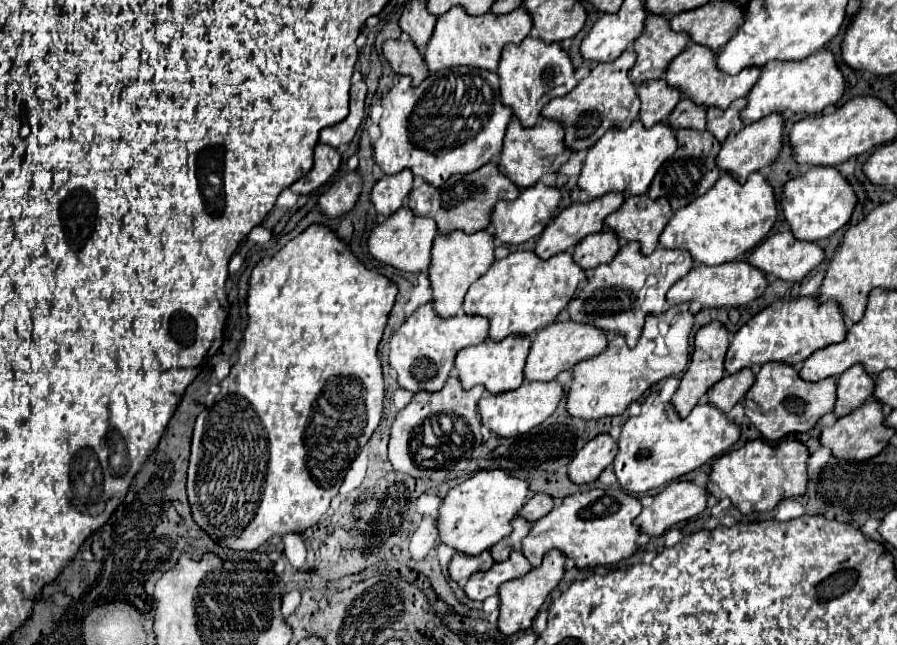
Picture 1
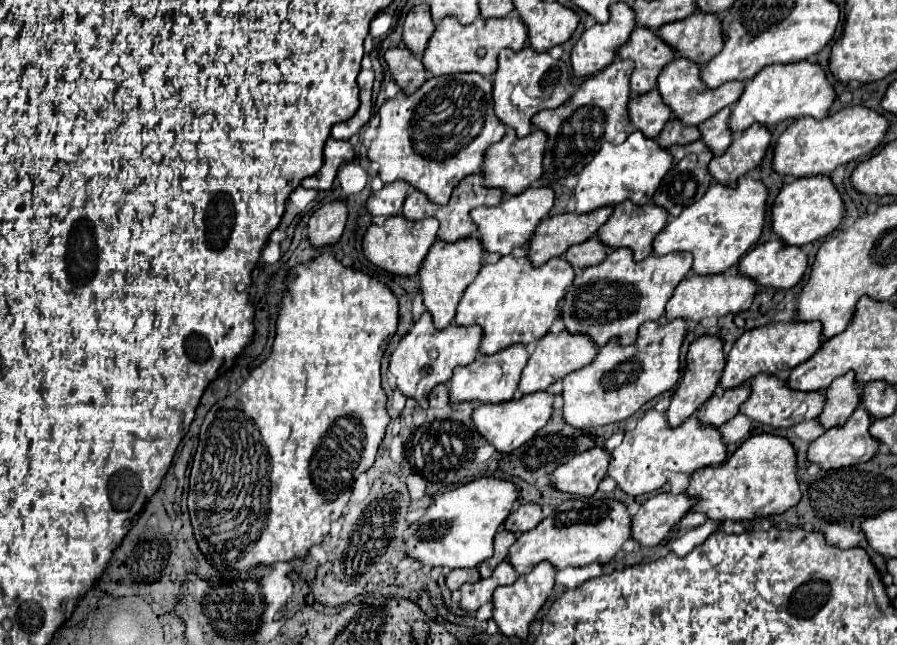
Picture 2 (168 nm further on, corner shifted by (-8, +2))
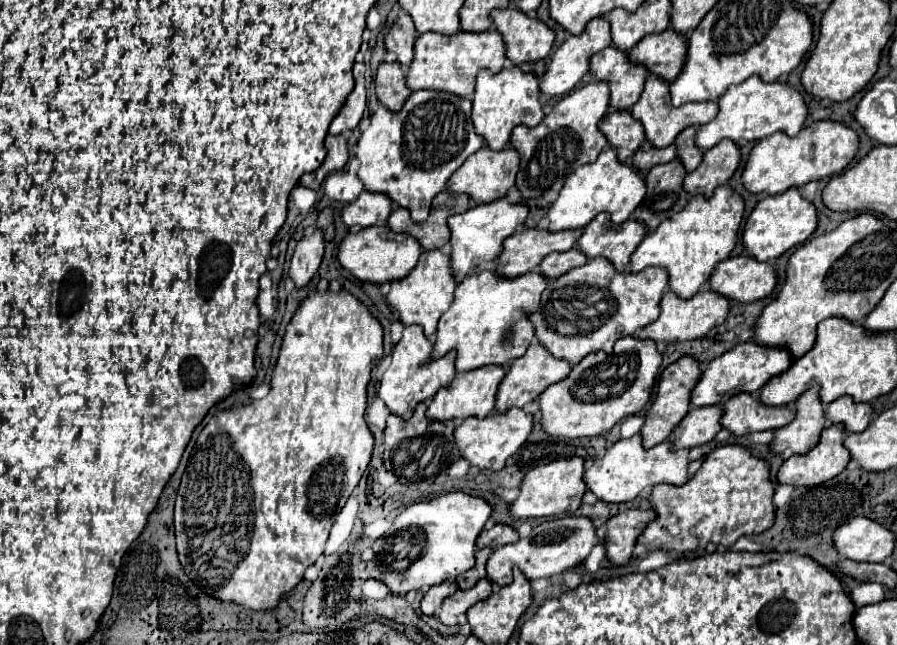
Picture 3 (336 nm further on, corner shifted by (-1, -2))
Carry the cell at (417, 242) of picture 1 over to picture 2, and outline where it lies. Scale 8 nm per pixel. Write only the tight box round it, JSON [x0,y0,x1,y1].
[362,216,438,276]

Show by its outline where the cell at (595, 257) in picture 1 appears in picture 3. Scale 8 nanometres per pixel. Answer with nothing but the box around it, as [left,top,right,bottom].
[539,248,589,278]

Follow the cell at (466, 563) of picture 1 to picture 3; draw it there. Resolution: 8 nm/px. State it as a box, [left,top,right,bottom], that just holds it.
[421,580,459,614]

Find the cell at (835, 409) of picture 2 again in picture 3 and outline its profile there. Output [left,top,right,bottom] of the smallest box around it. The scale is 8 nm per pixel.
[771,388,825,456]

